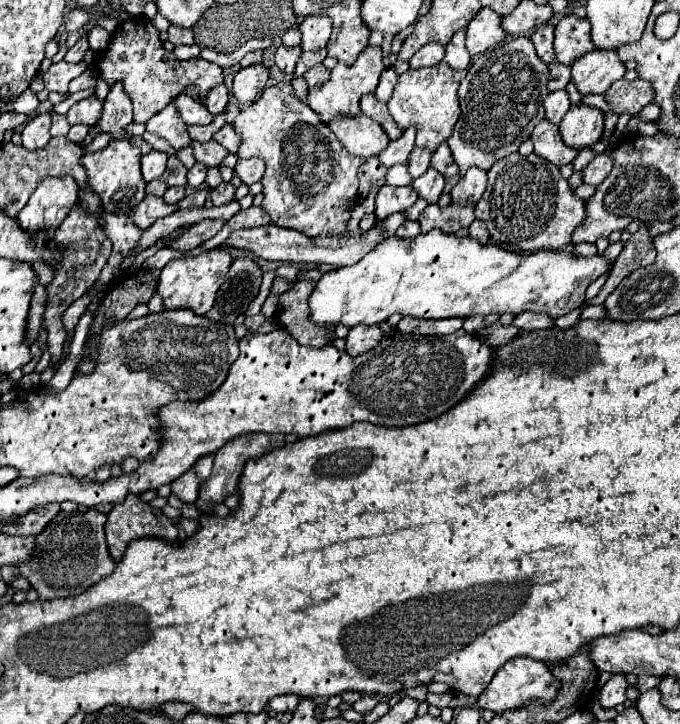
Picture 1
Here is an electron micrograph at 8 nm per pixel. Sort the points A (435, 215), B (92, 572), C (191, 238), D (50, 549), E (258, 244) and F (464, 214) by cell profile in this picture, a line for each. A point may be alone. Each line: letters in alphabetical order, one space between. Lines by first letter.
A F
B D
C
E

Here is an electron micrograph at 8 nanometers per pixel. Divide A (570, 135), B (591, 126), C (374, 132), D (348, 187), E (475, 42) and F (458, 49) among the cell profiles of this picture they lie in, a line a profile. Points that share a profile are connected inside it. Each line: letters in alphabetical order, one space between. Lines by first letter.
A B
C
D
E
F

